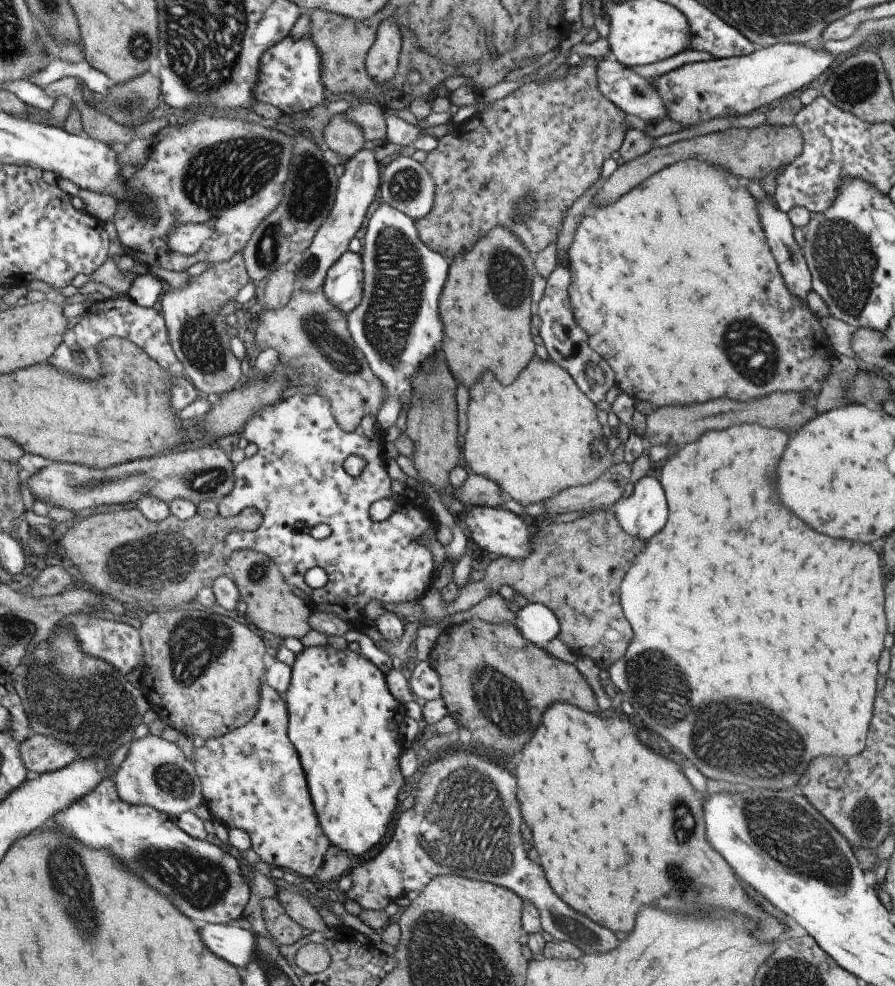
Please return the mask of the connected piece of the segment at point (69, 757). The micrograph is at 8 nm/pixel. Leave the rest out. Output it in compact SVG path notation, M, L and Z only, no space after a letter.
M37 734L29 737L20 751L30 774L37 776L66 767L78 756L78 748L72 744Z

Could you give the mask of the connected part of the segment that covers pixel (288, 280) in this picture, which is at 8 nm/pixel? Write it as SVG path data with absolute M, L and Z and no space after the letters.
M285 264L267 277L260 301L265 307L281 308L289 300L294 289L294 271L291 264Z

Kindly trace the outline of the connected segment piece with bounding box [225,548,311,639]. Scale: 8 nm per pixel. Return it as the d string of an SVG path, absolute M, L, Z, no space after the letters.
M238 548L226 560L225 568L239 591L240 600L247 605L245 615L258 632L271 632L282 638L296 639L309 632L308 618L311 608L293 594L277 565L268 556L253 549Z

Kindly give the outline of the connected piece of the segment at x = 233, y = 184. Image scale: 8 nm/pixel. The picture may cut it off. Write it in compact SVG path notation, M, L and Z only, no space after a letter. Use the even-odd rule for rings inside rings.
M199 114L183 125L165 125L151 138L151 152L144 165L128 179L126 187L133 195L147 195L154 204L154 212L148 217L137 217L125 198L118 201L113 224L117 238L124 246L125 254L139 264L157 266L163 270L186 270L195 262L218 263L226 261L242 248L259 223L277 208L281 202L283 183L287 180L292 157L294 138L276 129L268 129L259 124L239 118ZM215 218L215 246L207 250L207 256L182 255L167 247L167 233L175 226L183 224L205 224Z

